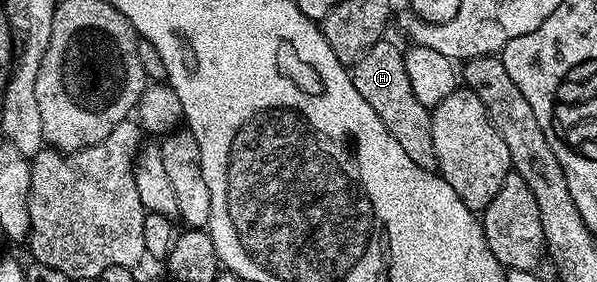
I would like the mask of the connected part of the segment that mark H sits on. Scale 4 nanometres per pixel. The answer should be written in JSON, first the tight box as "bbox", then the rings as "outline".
{"bbox":[350,40,439,170],"outline":[[[381,40],[357,60],[350,71],[353,84],[361,97],[369,103],[369,108],[381,116],[381,124],[389,128],[393,140],[405,148],[409,160],[417,164],[417,168],[435,170],[439,161],[433,152],[433,136],[431,135],[431,110],[413,96],[413,88],[409,85],[409,75],[405,73],[404,51],[398,50],[388,40]]]}

